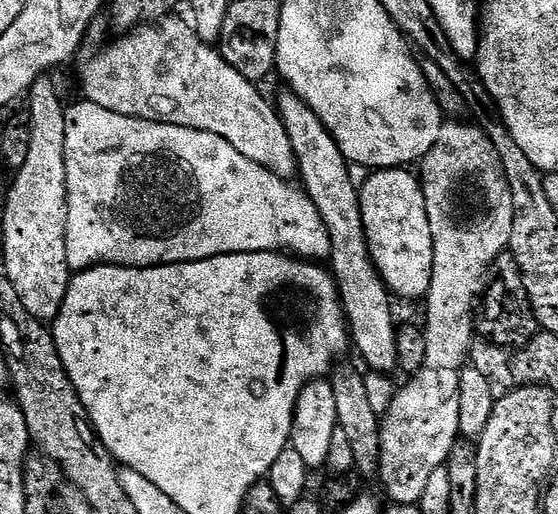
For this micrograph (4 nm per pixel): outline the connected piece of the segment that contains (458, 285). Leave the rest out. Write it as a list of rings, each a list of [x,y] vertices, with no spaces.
[[[451,121],[443,128],[442,137],[437,145],[421,160],[423,175],[423,196],[425,209],[429,217],[429,229],[433,233],[433,273],[431,284],[425,296],[427,303],[427,350],[435,353],[440,347],[447,351],[454,341],[459,347],[467,347],[471,338],[477,335],[477,304],[484,294],[492,274],[495,260],[511,246],[513,233],[513,193],[509,189],[509,181],[505,177],[505,169],[501,165],[501,157],[497,157],[497,149],[489,141],[486,130],[471,129],[459,121]]]

